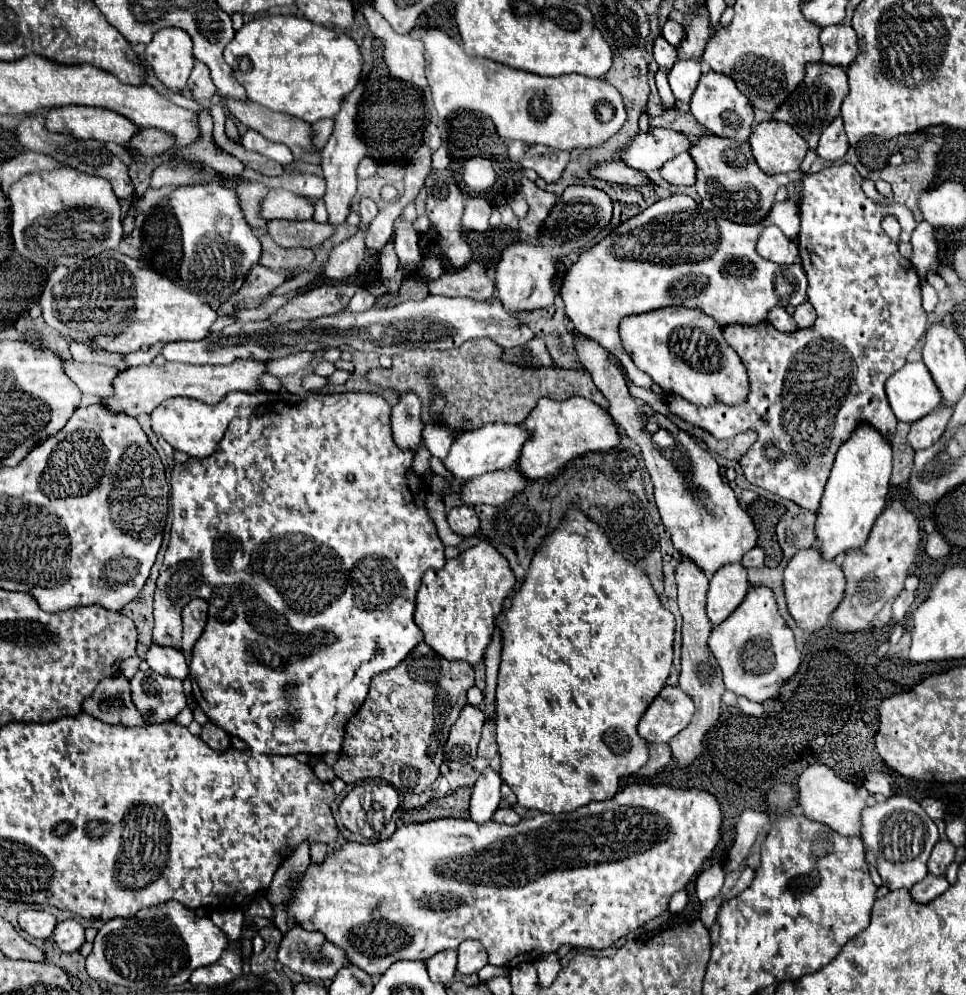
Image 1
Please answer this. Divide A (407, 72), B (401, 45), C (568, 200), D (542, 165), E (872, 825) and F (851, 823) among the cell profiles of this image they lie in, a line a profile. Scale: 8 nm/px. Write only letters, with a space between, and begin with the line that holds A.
A B
C
D
E
F

